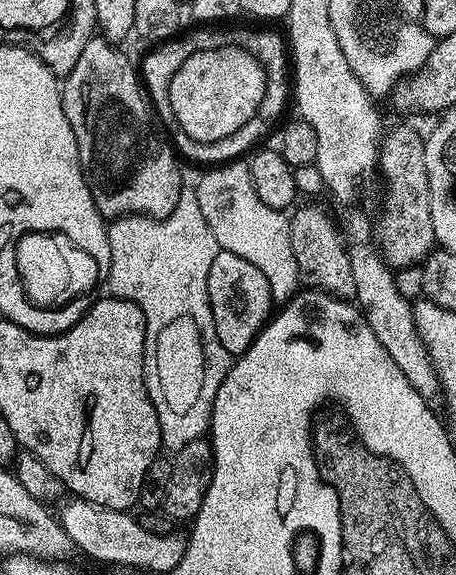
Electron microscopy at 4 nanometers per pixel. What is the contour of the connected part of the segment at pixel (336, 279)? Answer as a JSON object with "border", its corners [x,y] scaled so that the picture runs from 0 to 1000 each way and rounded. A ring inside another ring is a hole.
{"border":[[[660,357],[647,358],[643,362],[640,372],[634,376],[636,384],[636,410],[640,412],[640,442],[649,445],[649,468],[658,480],[660,490],[669,494],[673,501],[686,503],[691,506],[708,506],[713,513],[732,513],[741,520],[754,520],[761,523],[776,520],[776,504],[781,503],[781,489],[772,489],[772,454],[768,452],[768,440],[761,424],[754,421],[750,424],[750,416],[741,410],[739,395],[724,384],[721,374],[715,370],[713,363],[706,360],[660,360]]]}

